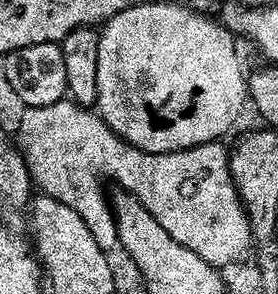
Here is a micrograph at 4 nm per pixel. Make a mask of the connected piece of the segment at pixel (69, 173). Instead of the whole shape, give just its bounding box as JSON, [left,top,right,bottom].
[16,99,255,270]

